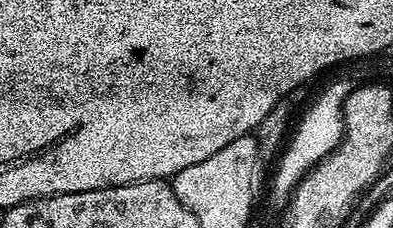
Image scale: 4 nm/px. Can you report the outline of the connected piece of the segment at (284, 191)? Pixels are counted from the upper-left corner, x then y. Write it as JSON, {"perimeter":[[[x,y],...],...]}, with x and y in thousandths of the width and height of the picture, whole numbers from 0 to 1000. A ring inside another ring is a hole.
{"perimeter":[[[837,382],[822,395],[796,461],[774,496],[766,531],[753,535],[733,627],[702,702],[707,715],[690,811],[690,873],[697,904],[723,904],[748,842],[763,781],[863,636],[873,601],[873,452],[883,417],[880,386]]]}

